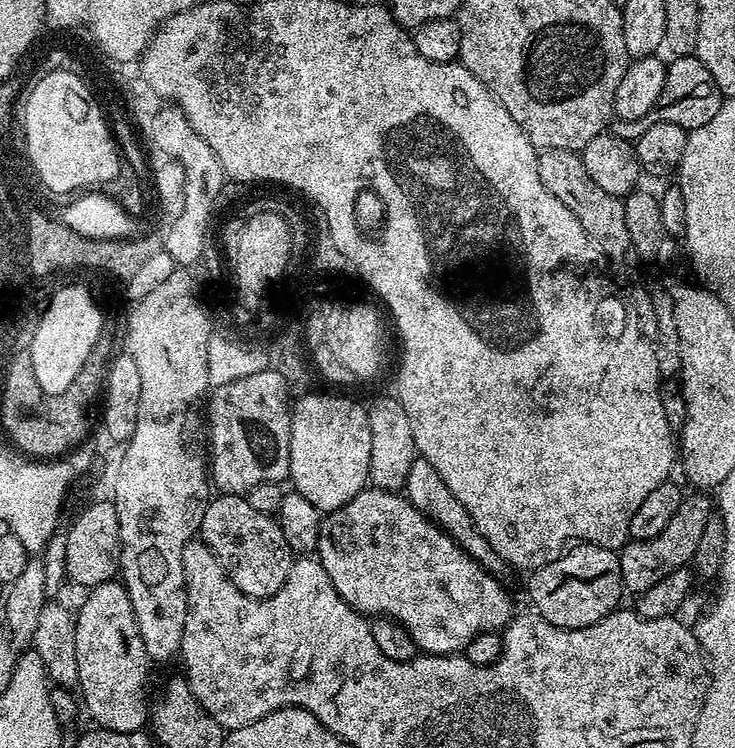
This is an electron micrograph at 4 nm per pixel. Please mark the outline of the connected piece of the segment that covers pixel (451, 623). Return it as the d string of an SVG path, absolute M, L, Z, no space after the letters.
M365 486L357 496L350 498L350 502L346 502L346 506L342 506L338 510L327 513L320 521L320 537L318 538L318 546L315 550L321 566L326 570L326 574L330 578L330 582L334 582L334 590L338 590L340 597L345 600L354 611L363 614L368 618L391 618L399 625L403 625L409 632L410 638L416 644L417 649L421 653L431 654L434 656L450 656L460 654L476 636L482 635L484 632L496 632L503 629L512 621L514 609L512 609L512 596L504 589L504 584L500 581L499 575L493 574L480 565L480 561L475 560L447 536L443 530L416 509L408 497L400 492L387 492L381 488L373 488Z

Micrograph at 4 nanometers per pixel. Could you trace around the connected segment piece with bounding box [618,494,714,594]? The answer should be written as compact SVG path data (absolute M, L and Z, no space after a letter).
M704 494L685 495L684 501L678 506L674 518L670 518L666 530L649 540L632 540L619 549L620 569L625 589L629 593L639 594L650 590L658 582L662 582L674 570L691 565L692 556L698 550L698 542L706 531L706 522L714 514L714 504Z

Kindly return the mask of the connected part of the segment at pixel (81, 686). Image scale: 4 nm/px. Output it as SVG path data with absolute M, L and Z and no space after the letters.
M119 579L107 580L91 589L74 616L74 646L78 658L78 696L97 728L115 732L138 732L150 720L148 668L150 661L134 618L130 594Z

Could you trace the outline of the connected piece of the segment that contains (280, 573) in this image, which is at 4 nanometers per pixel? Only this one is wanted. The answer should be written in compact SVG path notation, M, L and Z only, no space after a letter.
M227 494L213 495L203 505L203 510L198 529L199 539L216 555L230 582L234 582L242 594L252 596L255 600L266 600L278 594L278 590L282 590L288 581L294 553L275 515L254 510L244 496Z

